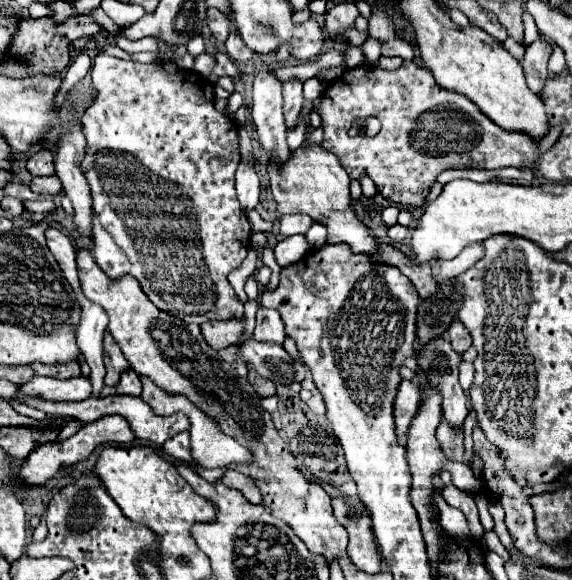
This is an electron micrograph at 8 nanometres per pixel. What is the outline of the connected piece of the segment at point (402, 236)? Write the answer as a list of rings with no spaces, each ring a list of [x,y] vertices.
[[[394,224],[394,226],[388,228],[388,236],[396,244],[396,242],[404,242],[408,236],[412,237],[414,231],[415,229],[407,228],[406,226],[402,226],[402,224]]]

